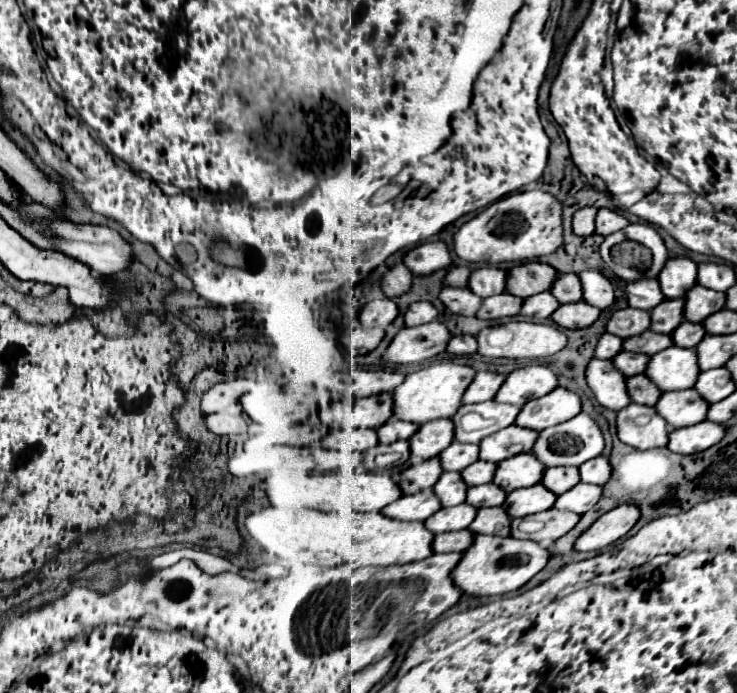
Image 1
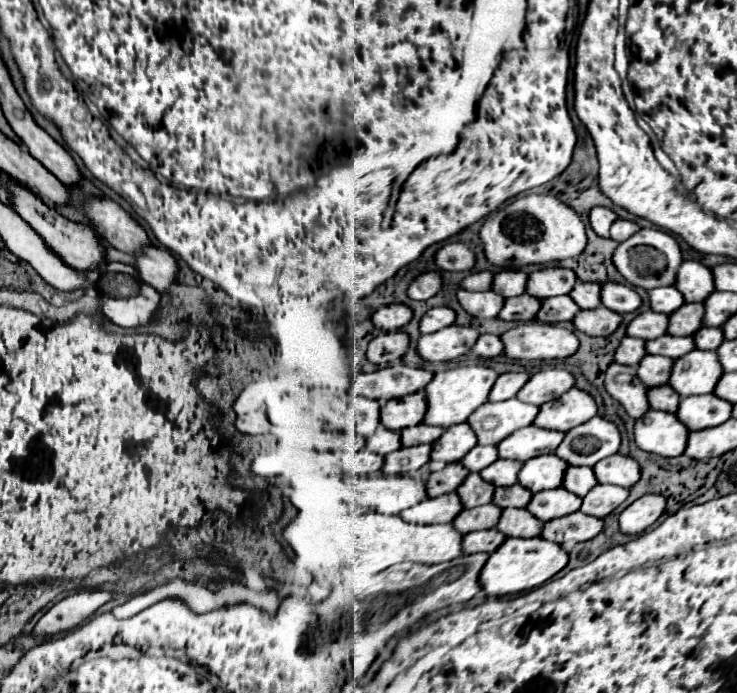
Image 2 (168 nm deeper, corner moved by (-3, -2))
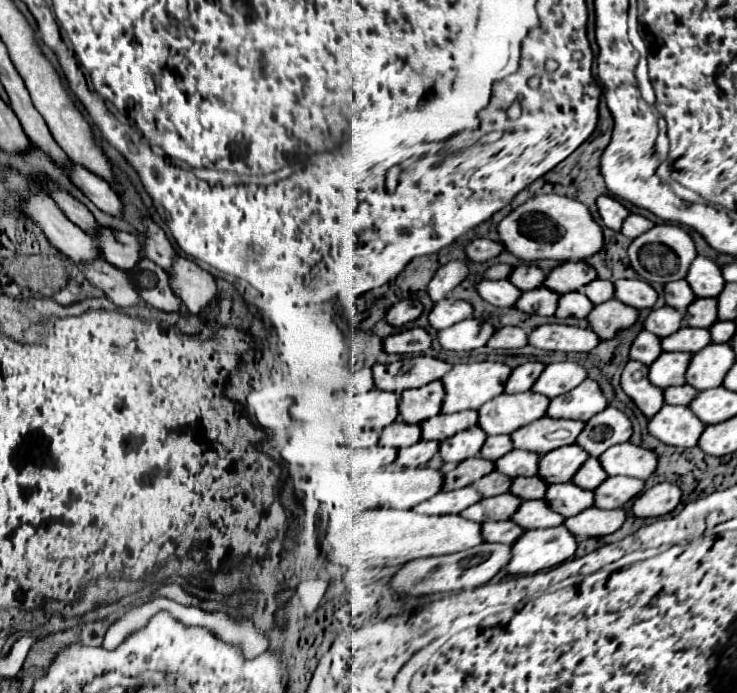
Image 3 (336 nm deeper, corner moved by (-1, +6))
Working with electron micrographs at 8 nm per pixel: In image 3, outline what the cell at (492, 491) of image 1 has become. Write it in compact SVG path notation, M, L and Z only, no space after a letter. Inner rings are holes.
M530 476L530 478L514 478L510 486L510 494L514 494L520 500L534 500L542 498L546 494L546 482L540 476Z

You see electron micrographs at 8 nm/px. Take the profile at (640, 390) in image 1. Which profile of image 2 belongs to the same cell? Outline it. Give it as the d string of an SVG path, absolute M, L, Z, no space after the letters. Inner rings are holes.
M668 384L666 386L656 386L648 390L648 400L654 410L664 410L676 414L676 408L680 404L680 394L676 394Z

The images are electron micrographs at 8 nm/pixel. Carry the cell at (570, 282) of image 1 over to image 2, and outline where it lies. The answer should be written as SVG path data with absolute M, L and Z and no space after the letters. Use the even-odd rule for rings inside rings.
M578 282L574 292L570 292L572 300L584 308L598 308L600 306L600 284L596 282Z

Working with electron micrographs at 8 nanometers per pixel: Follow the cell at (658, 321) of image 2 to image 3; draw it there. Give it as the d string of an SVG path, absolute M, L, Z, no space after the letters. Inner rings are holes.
M670 306L654 308L644 320L644 330L656 334L658 338L674 334L680 326L682 326L682 312Z

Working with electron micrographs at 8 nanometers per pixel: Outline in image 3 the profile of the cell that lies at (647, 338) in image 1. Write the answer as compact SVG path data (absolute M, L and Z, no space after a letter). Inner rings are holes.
M682 326L678 332L674 332L672 336L662 338L662 350L680 350L680 352L698 352L702 350L706 344L710 344L710 332L702 330L702 328L690 328L690 326Z

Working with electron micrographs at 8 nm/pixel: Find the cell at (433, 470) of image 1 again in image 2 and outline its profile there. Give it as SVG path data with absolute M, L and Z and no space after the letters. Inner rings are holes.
M460 462L448 464L440 472L432 472L430 478L428 478L428 482L426 482L428 496L436 498L436 496L442 496L442 494L454 492L466 480L466 476L468 476L468 470Z

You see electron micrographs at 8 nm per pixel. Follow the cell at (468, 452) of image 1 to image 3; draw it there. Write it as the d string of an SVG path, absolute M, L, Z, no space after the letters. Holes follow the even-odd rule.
M488 436L486 442L484 442L484 446L480 448L478 456L494 462L494 460L498 460L500 456L504 456L510 450L512 450L510 436Z

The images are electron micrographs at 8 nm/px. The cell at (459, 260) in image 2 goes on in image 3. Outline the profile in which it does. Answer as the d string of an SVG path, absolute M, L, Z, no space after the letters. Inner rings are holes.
M476 238L476 240L472 240L472 242L468 242L464 246L464 254L472 262L486 262L486 260L498 256L500 252L502 252L502 244L500 242L484 240L484 238Z

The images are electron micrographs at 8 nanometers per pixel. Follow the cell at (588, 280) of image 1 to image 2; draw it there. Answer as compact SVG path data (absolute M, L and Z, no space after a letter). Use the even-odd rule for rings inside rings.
M606 282L602 284L602 304L618 314L634 312L642 306L642 298L638 292L628 284L618 282Z

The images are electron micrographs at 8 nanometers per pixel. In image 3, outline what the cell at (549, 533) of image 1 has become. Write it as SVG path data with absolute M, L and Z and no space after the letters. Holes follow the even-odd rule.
M596 506L586 508L584 512L580 512L578 516L570 516L564 520L564 526L574 534L574 536L606 536L616 532L622 522L624 522L626 514L624 510L616 508L616 510L600 510Z

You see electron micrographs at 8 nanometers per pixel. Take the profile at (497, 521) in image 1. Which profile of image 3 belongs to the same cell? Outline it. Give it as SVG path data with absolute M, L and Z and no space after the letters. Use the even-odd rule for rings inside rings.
M530 500L522 502L518 510L514 512L512 520L520 524L522 530L532 530L532 528L552 528L562 524L562 516L550 510L550 506L544 500Z

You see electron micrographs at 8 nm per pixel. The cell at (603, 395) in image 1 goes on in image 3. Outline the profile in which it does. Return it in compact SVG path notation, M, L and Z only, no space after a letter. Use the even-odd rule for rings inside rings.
M630 360L624 366L620 386L634 400L638 410L648 418L654 416L654 412L658 412L658 408L662 408L662 404L664 404L662 390L658 386L650 384L648 366L642 362Z

